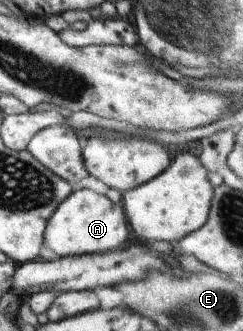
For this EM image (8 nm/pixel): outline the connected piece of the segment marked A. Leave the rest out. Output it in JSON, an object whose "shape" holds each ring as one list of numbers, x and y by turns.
{"shape":[[91,190,73,191,64,202,61,202,47,220,42,235,42,246,52,250,58,257,83,257,84,255,109,253,127,245,123,244,123,242,132,241,133,234,128,226,123,205,113,204,108,197]]}

